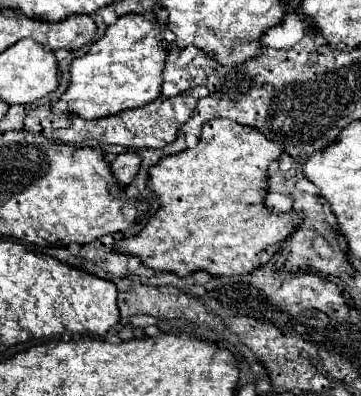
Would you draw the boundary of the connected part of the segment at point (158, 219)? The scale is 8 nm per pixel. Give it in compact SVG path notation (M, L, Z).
M225 118L205 122L197 148L165 156L151 168L147 184L159 196L161 208L149 218L147 226L137 236L121 240L117 250L129 256L139 256L141 262L155 272L173 272L177 276L187 276L197 270L207 270L215 276L249 274L257 270L271 260L281 242L303 222L303 214L299 212L291 210L277 214L265 206L263 192L267 190L267 170L269 164L281 156L281 152L283 148L265 138L257 128L241 126Z

